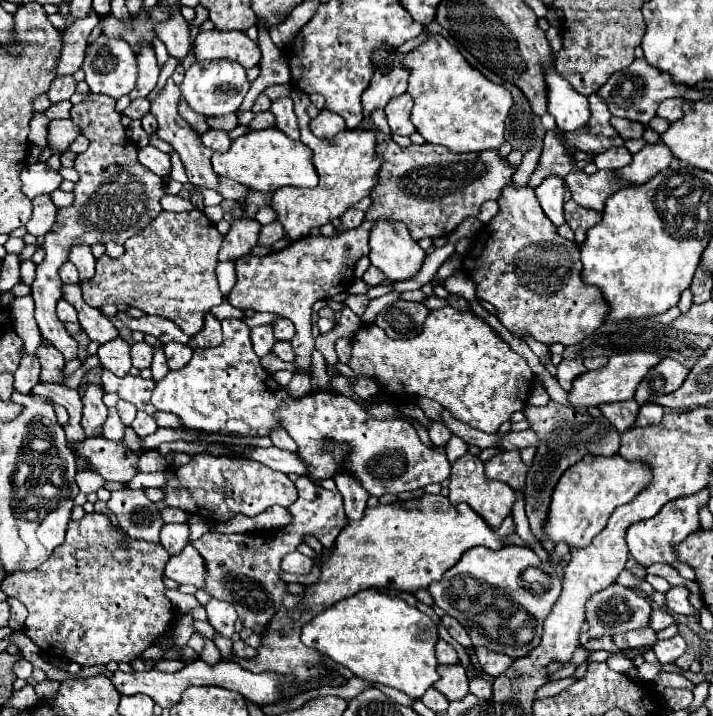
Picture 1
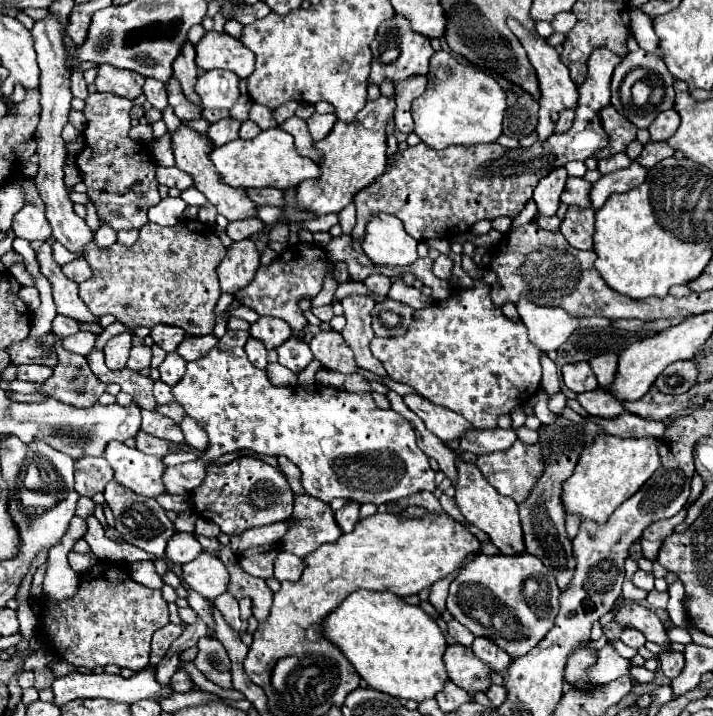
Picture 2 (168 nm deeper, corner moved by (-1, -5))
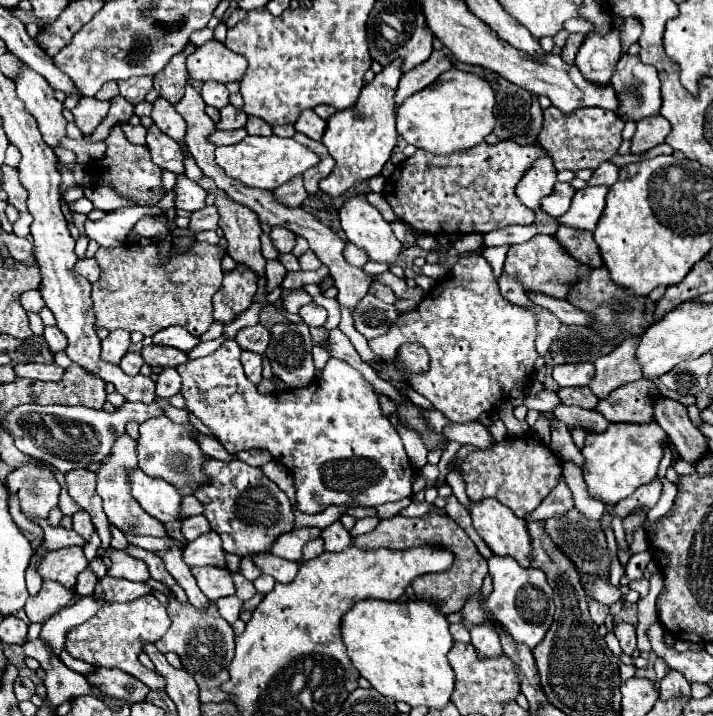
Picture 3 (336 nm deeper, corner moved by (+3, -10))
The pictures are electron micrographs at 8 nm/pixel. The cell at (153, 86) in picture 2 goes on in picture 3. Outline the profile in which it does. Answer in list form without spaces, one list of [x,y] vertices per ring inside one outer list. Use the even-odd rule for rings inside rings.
[[[159,97],[155,103],[153,103],[153,113],[151,113],[151,119],[155,121],[155,125],[167,135],[171,137],[173,141],[177,143],[183,143],[185,139],[185,123],[181,119],[181,115],[173,109],[171,103],[167,103],[163,97]]]

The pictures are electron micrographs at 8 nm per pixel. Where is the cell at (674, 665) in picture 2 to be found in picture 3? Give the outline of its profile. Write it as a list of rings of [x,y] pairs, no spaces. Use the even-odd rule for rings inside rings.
[[[669,671],[661,683],[659,683],[659,699],[675,699],[675,697],[689,697],[691,695],[691,685],[687,683],[687,679],[683,679],[683,675],[679,675],[677,671]]]

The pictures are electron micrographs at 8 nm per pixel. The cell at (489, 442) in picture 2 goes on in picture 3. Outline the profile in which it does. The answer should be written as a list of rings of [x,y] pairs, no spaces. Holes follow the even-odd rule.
[[[471,421],[471,423],[447,423],[443,427],[443,435],[449,441],[459,441],[461,445],[475,445],[477,449],[493,445],[493,437],[487,431],[487,427],[483,427],[477,421]]]

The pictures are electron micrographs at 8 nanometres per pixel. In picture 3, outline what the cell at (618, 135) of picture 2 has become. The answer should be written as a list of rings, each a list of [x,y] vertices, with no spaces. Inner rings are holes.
[[[551,105],[543,111],[543,127],[541,127],[537,141],[553,159],[553,165],[557,171],[597,169],[599,163],[611,159],[617,153],[621,145],[623,125],[625,123],[619,115],[601,107],[581,107],[573,113],[563,113]]]

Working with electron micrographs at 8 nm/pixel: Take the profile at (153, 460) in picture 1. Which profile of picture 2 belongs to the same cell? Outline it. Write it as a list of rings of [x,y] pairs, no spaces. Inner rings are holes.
[[[170,454],[162,458],[163,464],[168,466],[174,466],[182,463],[186,463],[189,461],[194,461],[197,458],[193,456],[193,454]]]

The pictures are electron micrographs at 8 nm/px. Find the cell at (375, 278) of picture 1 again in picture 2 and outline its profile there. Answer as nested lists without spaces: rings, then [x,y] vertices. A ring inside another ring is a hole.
[[[373,274],[373,276],[369,276],[363,284],[365,284],[369,290],[373,290],[375,294],[381,294],[381,296],[387,296],[387,292],[389,292],[389,288],[391,288],[391,280],[389,280],[387,276],[383,276],[383,274]]]

